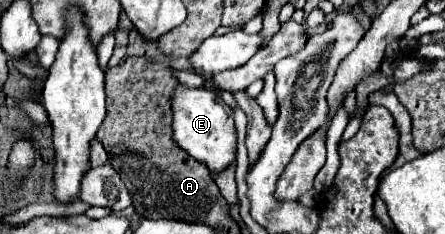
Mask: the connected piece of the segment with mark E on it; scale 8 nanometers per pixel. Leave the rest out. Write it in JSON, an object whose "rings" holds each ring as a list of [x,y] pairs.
{"rings":[[[184,85],[176,87],[174,93],[174,139],[176,143],[192,155],[196,161],[206,163],[210,175],[220,175],[236,159],[236,127],[234,117],[228,115],[222,99],[208,89],[188,89]]]}

